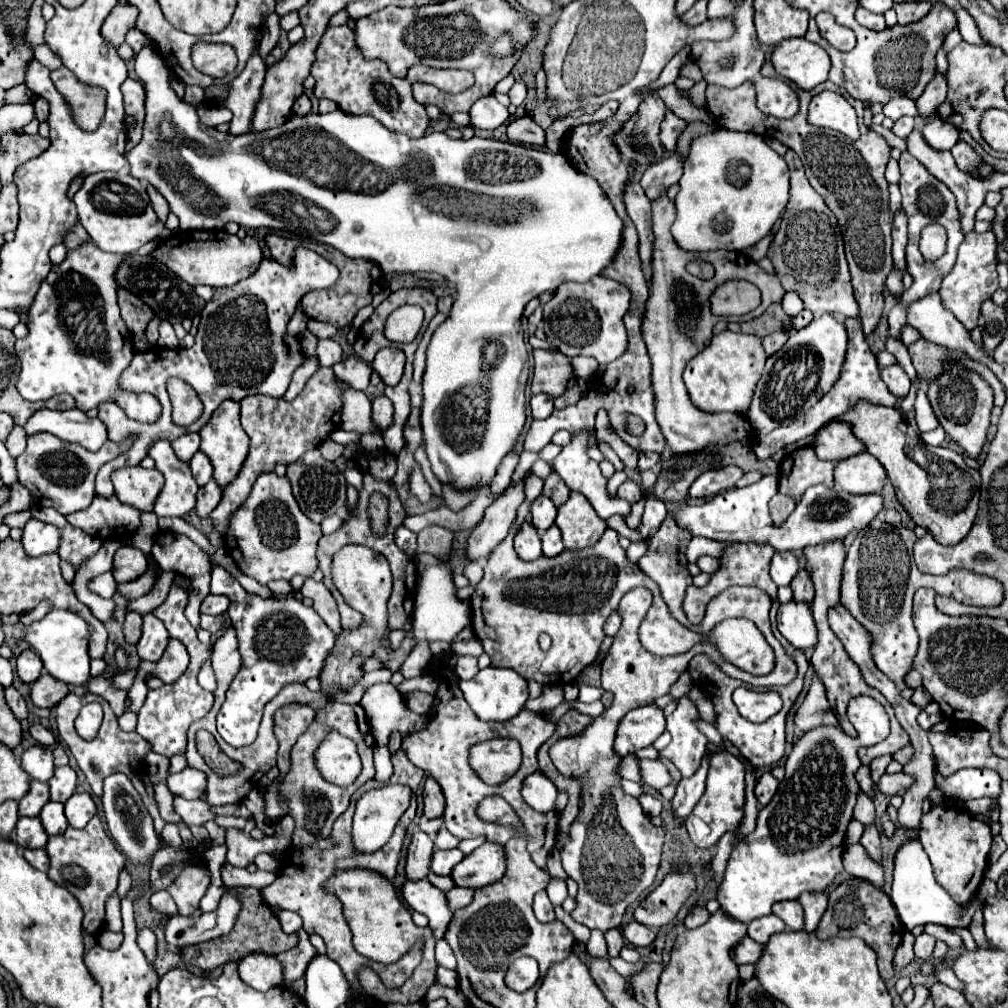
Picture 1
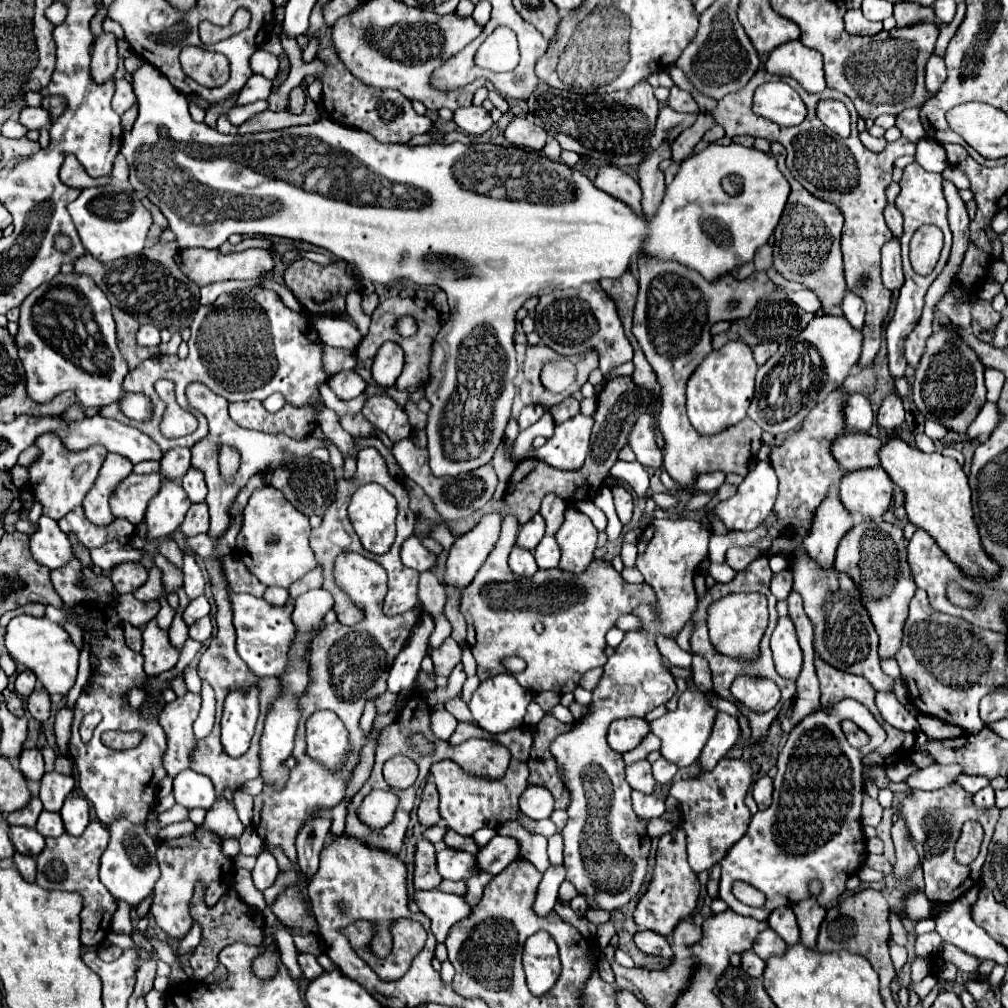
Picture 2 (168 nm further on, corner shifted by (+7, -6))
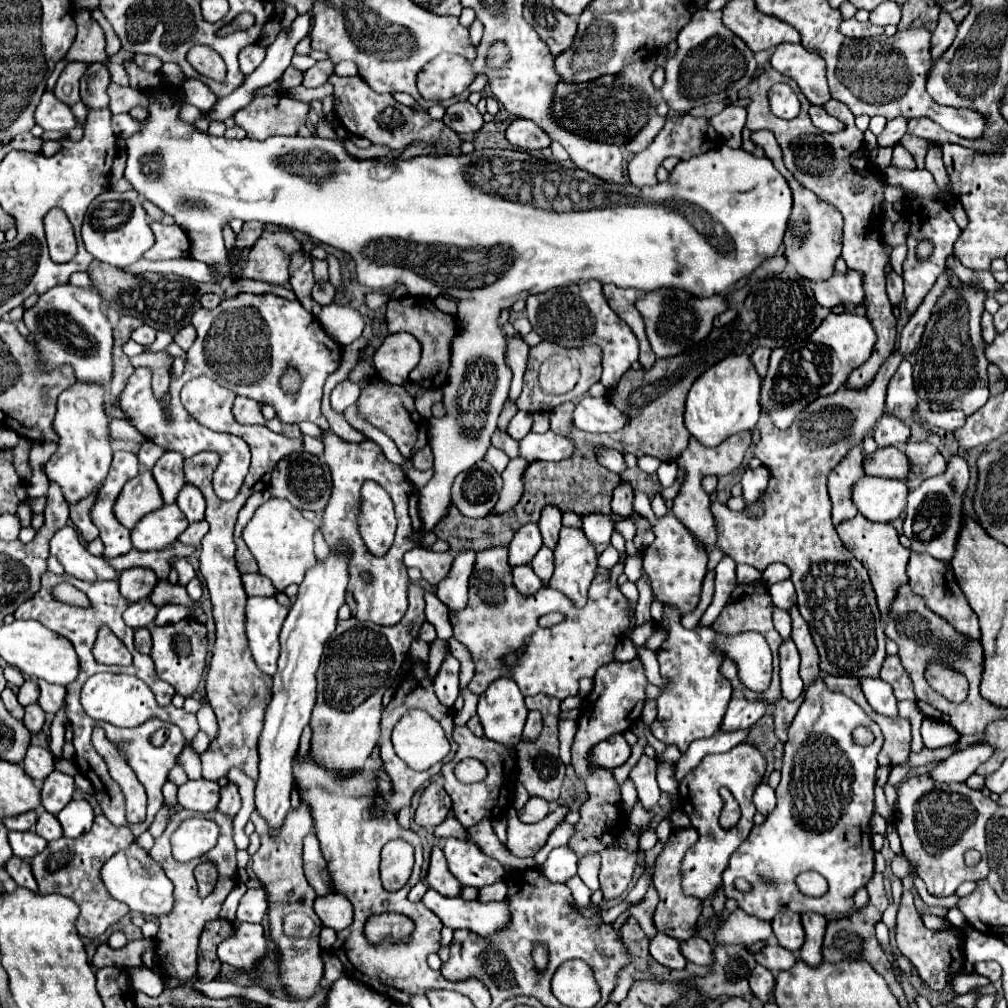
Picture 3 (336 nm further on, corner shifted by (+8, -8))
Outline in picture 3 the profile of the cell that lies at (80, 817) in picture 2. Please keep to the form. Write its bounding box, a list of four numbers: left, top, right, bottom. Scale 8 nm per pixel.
[57,800,93,838]

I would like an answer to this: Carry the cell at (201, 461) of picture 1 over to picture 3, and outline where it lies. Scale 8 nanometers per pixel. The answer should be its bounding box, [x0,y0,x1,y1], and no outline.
[177,484,205,522]

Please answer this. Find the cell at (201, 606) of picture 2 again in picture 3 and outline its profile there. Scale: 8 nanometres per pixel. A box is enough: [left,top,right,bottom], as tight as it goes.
[155,604,189,626]

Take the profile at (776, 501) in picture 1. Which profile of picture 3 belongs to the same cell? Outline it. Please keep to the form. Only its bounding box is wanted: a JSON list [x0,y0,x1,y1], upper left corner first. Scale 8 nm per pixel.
[703,556,737,624]

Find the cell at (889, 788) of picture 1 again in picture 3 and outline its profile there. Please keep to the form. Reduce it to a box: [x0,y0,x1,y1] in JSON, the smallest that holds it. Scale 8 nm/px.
[929,742,995,782]

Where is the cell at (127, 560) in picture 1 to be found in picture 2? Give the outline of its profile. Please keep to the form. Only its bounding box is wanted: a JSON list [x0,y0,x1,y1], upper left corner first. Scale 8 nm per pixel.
[110,562,146,594]

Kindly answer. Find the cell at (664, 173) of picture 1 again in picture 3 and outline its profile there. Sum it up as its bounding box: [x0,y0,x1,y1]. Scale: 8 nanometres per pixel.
[713,106,747,148]

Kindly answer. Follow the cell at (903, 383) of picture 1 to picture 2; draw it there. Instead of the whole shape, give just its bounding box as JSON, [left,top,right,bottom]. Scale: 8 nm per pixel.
[878,394,904,432]

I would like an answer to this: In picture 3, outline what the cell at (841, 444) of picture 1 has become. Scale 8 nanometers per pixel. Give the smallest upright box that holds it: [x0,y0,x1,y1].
[865,446,911,480]

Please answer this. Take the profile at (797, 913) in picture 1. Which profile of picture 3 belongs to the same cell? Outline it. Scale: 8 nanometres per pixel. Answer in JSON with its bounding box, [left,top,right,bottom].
[771,910,805,952]

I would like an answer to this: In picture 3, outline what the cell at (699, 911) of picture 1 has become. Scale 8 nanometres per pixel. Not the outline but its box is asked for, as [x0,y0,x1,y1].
[681,936,713,966]

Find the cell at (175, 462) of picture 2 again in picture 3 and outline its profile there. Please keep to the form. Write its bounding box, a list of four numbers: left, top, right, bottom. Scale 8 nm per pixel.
[153,452,185,504]

